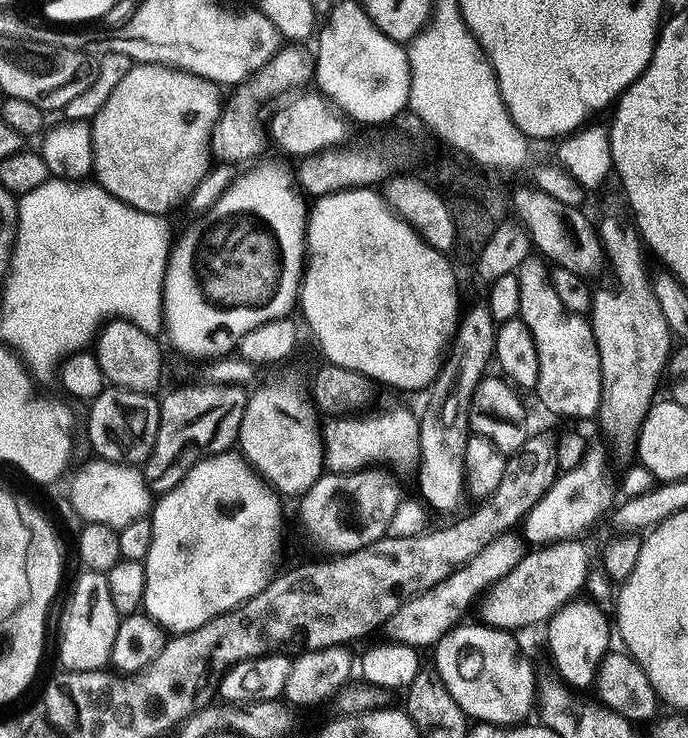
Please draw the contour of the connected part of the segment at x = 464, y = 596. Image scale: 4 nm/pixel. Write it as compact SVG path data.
M461 566L446 579L440 580L434 587L403 601L400 608L393 612L384 625L387 631L392 630L391 639L395 643L406 644L415 648L433 647L445 633L451 631L453 626L461 621L463 617L461 615L481 595L478 590L470 592L470 584L483 584L485 589L494 585L490 580L484 580L484 582L478 582L478 580L474 582L474 578L464 580L464 569Z

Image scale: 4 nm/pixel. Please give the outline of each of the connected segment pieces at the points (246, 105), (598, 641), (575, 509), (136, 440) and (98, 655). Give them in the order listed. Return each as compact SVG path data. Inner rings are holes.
M288 46L274 56L255 76L239 85L232 96L232 101L223 105L220 119L212 128L210 152L217 161L240 166L243 160L255 161L260 150L258 132L256 130L256 104L268 100L271 96L280 96L291 88L303 89L304 83L311 81L314 76L314 60L311 55L303 52L303 47Z
M576 598L570 604L563 604L546 624L548 648L552 651L553 662L556 663L555 675L572 690L593 687L599 666L610 648L610 622L605 612L587 599L580 599Z
M587 449L585 460L574 467L557 475L550 490L536 503L522 522L524 528L523 539L532 546L550 546L554 543L565 543L577 539L590 526L598 521L602 514L613 507L616 486L612 481L603 482L601 452ZM612 504L612 505L611 505Z
M112 386L91 401L92 409L88 412L88 440L101 461L140 466L152 452L158 426L162 422L162 408L152 401L151 395L140 394L135 397L136 405L133 408L124 409L120 405L123 396L126 396L125 389Z
M81 571L77 578L68 601L64 604L64 613L60 616L60 665L61 669L67 671L98 671L112 659L112 647L114 638L118 634L118 626L122 619L118 610L114 610L114 602L110 598L110 586L107 575L103 572Z

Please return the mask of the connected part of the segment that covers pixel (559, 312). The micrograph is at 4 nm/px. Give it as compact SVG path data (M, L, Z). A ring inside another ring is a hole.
M525 262L520 265L518 275L515 277L514 290L520 296L519 319L530 326L530 334L534 334L534 346L538 346L538 382L535 395L540 395L540 400L556 416L592 416L600 411L602 382L600 381L600 359L596 343L592 337L592 325L579 312L566 310L562 298L554 290L550 279L549 269L540 264Z

